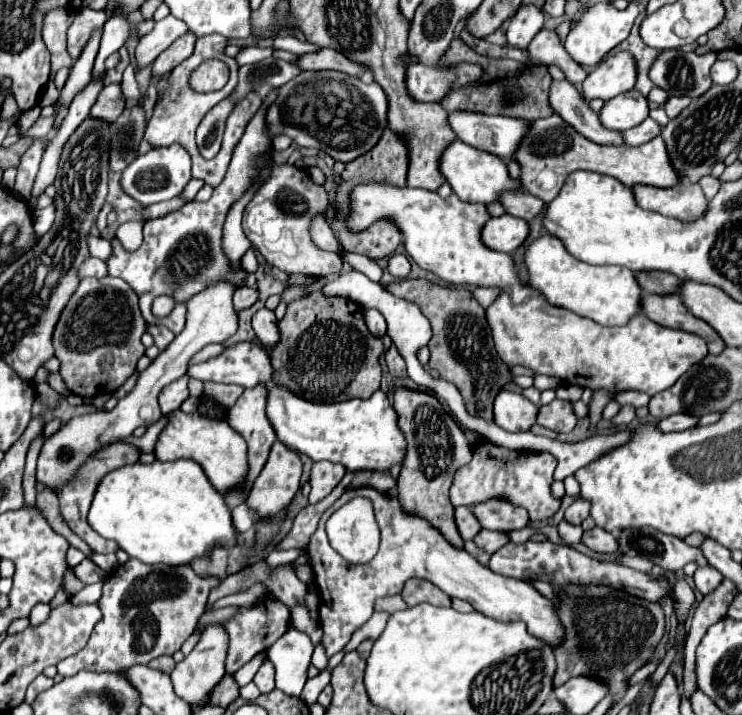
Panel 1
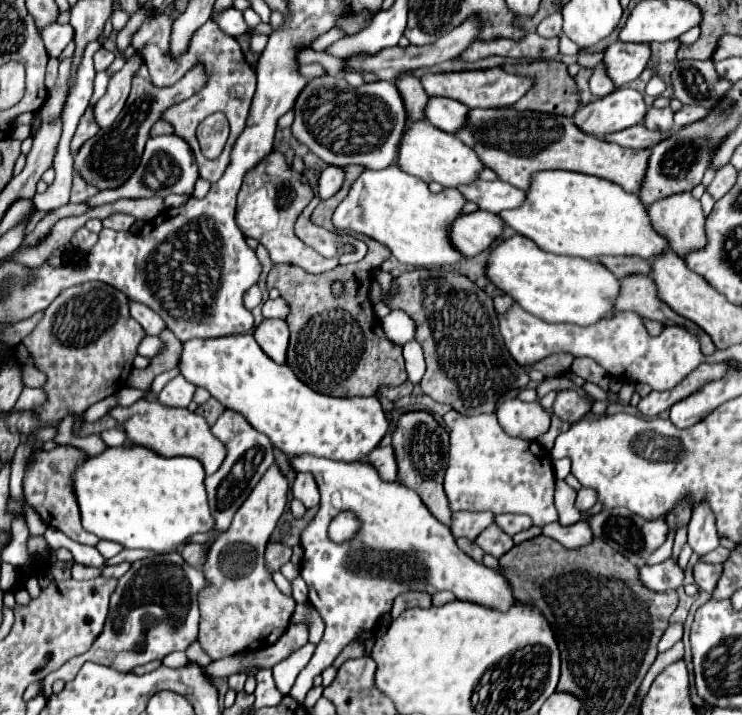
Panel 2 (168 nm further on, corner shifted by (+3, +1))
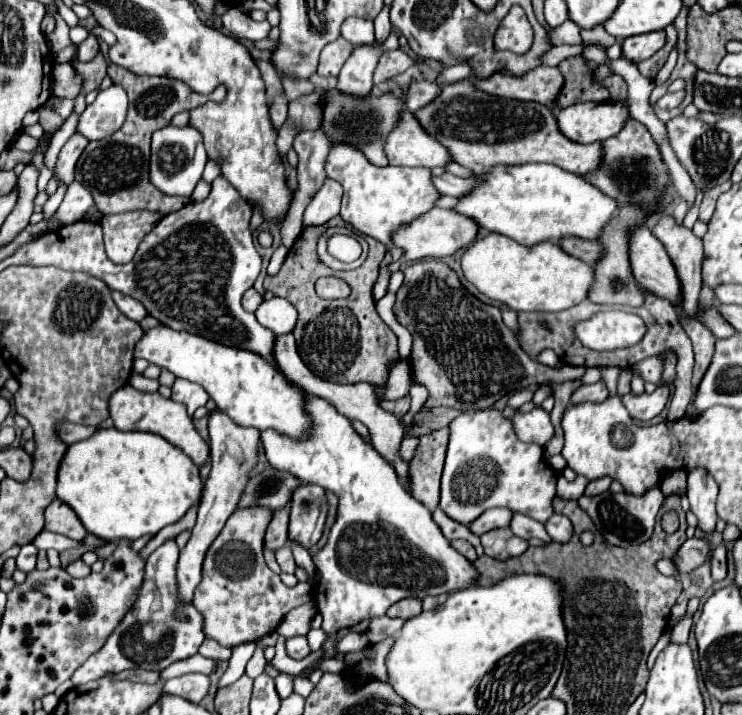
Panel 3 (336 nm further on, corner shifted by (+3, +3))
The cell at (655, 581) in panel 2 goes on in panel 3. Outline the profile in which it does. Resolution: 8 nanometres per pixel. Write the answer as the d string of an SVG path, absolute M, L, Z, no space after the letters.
M693 537L683 543L683 547L677 551L677 555L673 559L679 567L679 573L687 573L687 571L703 565L705 559L709 557L709 553L711 553L709 541L705 537Z

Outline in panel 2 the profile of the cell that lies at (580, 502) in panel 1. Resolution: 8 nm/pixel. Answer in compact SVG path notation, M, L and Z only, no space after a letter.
M581 489L581 491L577 493L575 507L579 507L579 511L583 513L583 511L591 509L591 507L595 505L595 501L597 501L597 497L595 497L595 491L593 491L593 489Z

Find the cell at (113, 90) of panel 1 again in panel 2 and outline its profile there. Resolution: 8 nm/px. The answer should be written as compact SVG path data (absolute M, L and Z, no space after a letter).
M89 105L87 111L83 113L81 121L79 121L79 127L77 127L75 135L73 135L73 141L71 141L71 153L77 153L79 147L81 147L89 137L93 137L97 131L99 131L99 125L95 123L95 117L93 117L93 105Z

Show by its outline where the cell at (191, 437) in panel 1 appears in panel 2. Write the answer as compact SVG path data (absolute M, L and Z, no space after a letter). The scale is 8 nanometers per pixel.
M139 399L131 407L119 407L119 405L113 407L109 415L125 425L125 431L135 445L143 445L163 457L177 457L177 455L195 457L203 463L207 475L213 475L227 455L227 447L223 447L223 443L219 443L219 439L211 435L209 423L201 415L191 413L189 409L163 407L157 401L149 403L145 399Z

